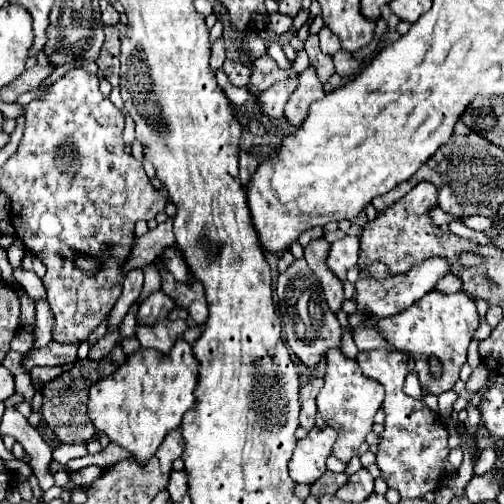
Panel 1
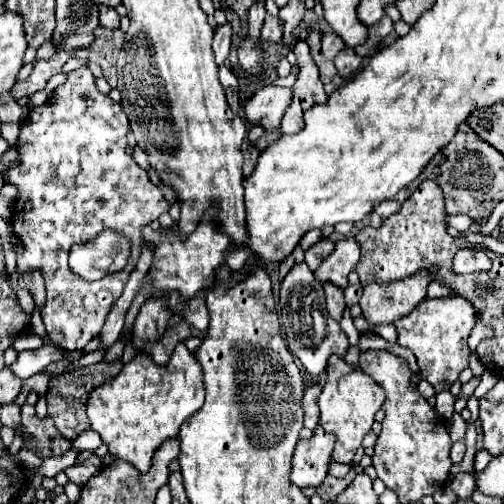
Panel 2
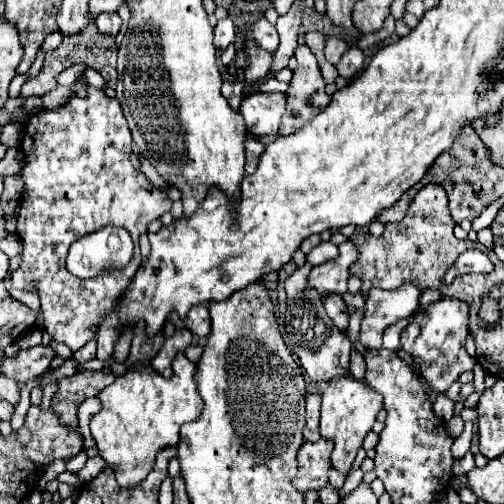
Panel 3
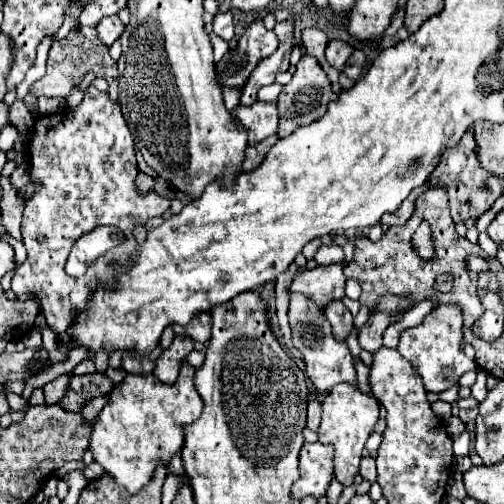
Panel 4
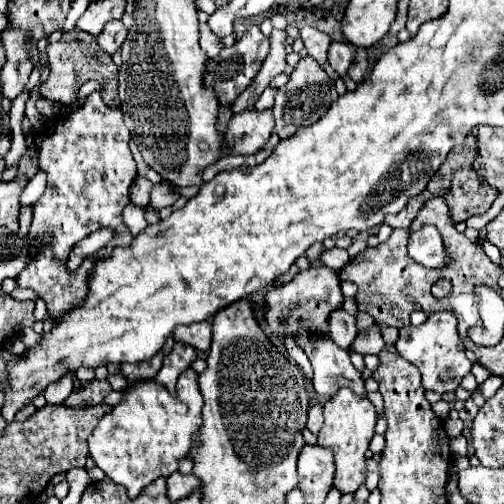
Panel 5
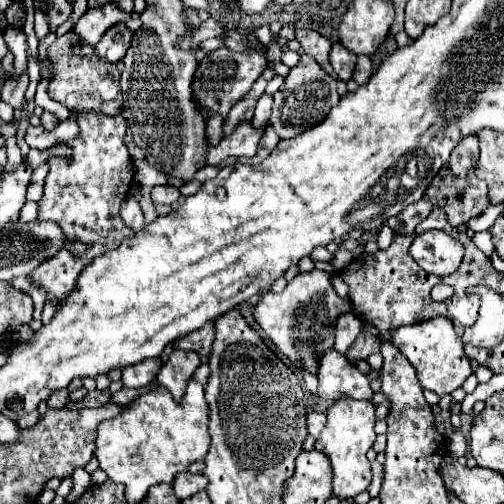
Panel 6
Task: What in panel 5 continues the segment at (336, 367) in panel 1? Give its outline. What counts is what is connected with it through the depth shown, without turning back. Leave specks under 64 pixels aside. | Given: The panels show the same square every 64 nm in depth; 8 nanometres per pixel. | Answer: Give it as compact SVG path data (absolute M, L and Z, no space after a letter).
M342 388L334 398L328 400L324 406L324 426L318 434L318 446L330 448L334 454L336 462L336 478L334 486L340 490L340 494L354 494L368 476L366 468L366 450L370 446L370 440L374 436L374 426L376 426L378 414L368 398L356 396L352 390Z

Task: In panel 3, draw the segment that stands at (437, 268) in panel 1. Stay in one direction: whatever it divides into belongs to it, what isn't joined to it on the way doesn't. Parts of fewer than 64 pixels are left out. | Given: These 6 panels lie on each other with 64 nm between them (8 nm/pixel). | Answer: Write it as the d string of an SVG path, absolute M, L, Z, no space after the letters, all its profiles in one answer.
M404 284L398 290L370 290L366 300L366 312L362 318L360 342L368 350L382 348L384 330L390 324L412 316L418 306L418 298L420 290L414 284Z

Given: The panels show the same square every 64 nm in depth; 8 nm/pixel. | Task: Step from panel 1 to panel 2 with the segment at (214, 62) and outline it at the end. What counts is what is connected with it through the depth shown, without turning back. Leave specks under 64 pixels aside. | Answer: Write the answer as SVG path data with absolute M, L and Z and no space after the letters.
M226 22L224 26L220 26L214 34L214 56L216 56L216 64L224 64L224 60L228 58L230 52L230 42L232 42L232 26L230 22Z

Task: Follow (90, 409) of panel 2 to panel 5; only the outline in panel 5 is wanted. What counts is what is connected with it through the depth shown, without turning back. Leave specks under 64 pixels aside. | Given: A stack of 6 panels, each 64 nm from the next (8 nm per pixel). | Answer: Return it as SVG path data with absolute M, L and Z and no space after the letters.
M188 368L178 380L178 392L172 396L162 384L146 380L128 388L124 402L114 406L94 428L88 444L90 456L106 476L128 490L128 498L136 498L156 478L168 478L178 470L178 460L188 458L194 448L194 434L202 424L202 394L198 374Z

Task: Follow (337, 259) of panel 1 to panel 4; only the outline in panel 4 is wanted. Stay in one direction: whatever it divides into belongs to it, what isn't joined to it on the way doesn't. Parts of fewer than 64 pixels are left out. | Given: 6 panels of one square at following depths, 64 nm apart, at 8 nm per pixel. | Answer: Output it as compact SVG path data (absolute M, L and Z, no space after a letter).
M346 242L344 252L346 252L346 260L342 264L300 270L296 274L296 278L292 280L292 284L288 286L288 294L300 292L300 294L308 296L320 308L320 312L324 312L326 304L334 302L334 300L342 300L344 298L344 282L346 282L344 264L348 264L352 260L354 244Z

